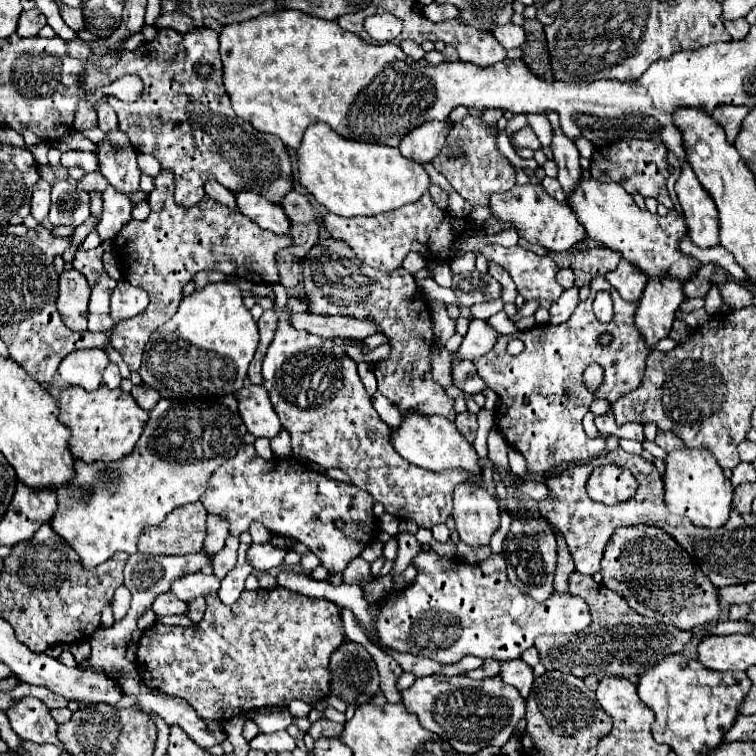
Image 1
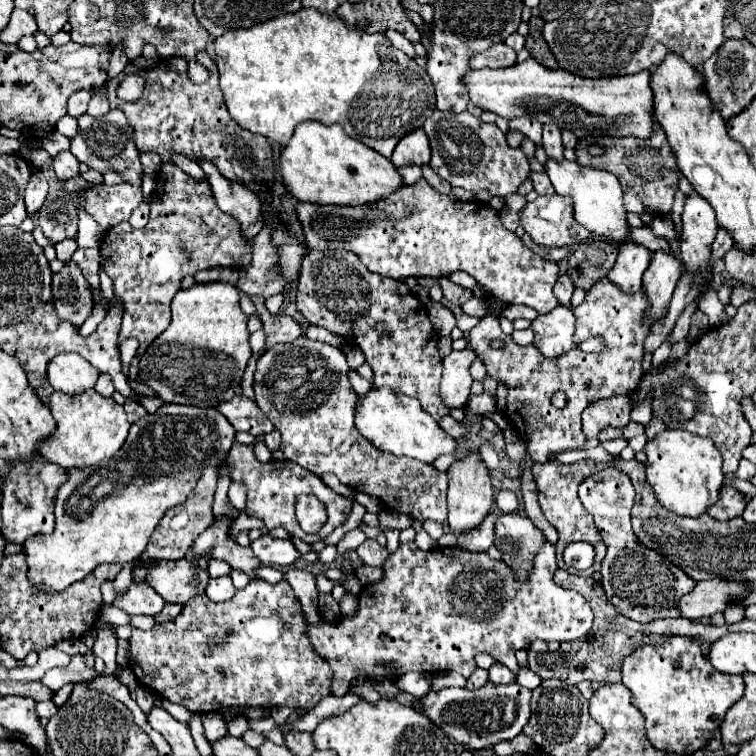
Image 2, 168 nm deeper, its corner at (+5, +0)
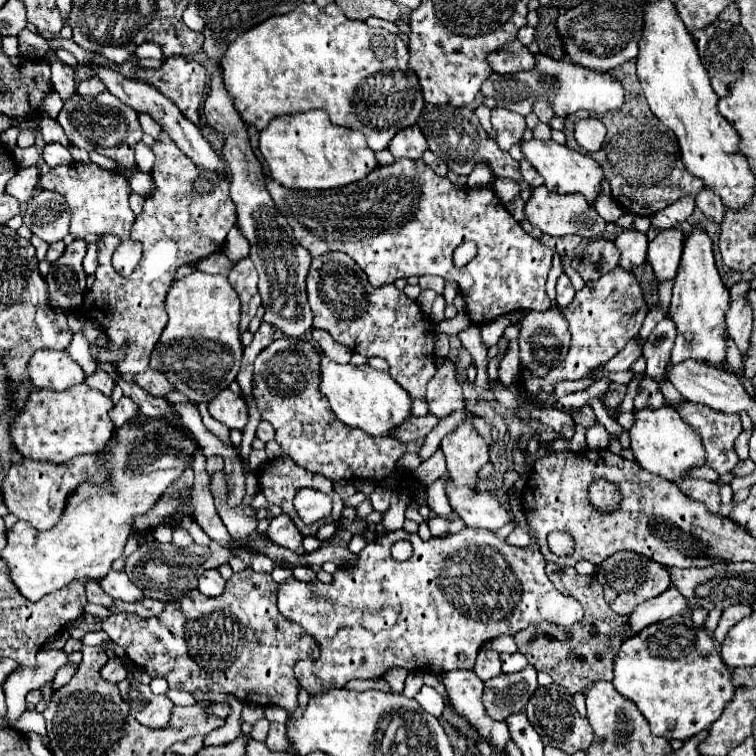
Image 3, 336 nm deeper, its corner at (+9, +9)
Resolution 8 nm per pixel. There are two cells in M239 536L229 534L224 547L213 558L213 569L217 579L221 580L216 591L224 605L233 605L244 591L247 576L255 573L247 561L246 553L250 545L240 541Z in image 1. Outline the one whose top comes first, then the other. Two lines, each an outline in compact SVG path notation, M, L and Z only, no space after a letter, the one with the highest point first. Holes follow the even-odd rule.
M229 534L225 539L224 547L219 550L213 558L213 569L217 579L222 580L232 569L234 569L238 559L238 547L240 545L240 537Z
M245 541L240 542L237 563L234 569L221 580L219 589L216 591L224 605L233 605L239 600L241 592L244 591L247 576L255 573L253 566L246 558L249 547L250 545L246 544Z

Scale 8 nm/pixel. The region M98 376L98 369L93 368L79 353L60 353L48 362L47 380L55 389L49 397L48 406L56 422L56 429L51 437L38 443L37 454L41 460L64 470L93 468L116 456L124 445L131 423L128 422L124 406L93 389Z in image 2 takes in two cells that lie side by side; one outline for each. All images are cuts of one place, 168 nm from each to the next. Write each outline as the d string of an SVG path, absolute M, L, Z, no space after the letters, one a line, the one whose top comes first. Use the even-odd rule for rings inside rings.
M64 352L48 362L47 380L58 392L74 395L94 388L98 379L98 369L75 352Z
M86 389L74 395L55 390L49 397L48 406L56 422L56 429L51 437L38 443L37 454L41 460L59 468L68 470L97 467L104 460L116 456L128 438L131 423L128 422L124 406L112 397L103 397L96 389Z

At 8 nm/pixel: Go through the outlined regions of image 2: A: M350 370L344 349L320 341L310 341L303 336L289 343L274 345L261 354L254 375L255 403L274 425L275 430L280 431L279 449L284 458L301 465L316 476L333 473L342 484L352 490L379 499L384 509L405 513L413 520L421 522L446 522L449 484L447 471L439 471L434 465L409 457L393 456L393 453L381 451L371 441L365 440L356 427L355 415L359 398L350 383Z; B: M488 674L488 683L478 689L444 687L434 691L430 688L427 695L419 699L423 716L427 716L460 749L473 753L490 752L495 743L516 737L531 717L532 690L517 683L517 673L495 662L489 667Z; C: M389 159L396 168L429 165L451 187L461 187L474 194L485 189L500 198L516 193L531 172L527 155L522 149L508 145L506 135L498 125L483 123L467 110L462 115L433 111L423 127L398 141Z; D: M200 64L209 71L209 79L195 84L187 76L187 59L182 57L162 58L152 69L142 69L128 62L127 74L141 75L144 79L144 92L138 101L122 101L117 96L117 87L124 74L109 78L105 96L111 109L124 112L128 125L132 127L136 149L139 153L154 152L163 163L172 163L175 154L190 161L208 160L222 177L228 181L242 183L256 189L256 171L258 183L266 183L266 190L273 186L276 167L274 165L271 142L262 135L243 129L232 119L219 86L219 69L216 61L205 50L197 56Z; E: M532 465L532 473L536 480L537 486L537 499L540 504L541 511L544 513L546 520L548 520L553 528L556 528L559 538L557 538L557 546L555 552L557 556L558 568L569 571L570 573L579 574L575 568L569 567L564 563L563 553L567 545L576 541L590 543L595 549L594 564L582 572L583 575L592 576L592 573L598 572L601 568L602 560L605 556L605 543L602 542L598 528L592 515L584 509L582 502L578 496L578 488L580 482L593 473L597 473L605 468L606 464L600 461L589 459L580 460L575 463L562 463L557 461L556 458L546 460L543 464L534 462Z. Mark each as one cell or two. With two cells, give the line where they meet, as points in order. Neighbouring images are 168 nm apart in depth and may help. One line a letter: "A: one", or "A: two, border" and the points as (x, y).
A: one
B: two, border (488, 682), (494, 684), (516, 682)
C: two, border (423, 127), (423, 131), (429, 140), (429, 164)
D: one
E: one

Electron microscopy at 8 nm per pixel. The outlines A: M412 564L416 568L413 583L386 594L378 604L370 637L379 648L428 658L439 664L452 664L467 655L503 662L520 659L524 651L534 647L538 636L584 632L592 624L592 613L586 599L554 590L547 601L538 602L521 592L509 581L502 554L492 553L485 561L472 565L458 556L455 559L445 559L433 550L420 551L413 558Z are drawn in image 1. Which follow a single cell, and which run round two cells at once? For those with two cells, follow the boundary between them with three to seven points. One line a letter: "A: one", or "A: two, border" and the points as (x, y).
A: one

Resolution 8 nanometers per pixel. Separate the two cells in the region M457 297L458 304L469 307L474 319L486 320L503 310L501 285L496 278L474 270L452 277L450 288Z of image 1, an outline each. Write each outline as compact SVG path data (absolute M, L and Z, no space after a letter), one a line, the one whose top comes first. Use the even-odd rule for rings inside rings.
M474 270L452 277L450 288L457 297L458 304L471 308L478 303L485 303L501 298L501 285L496 278Z
M501 298L494 299L493 301L487 301L485 303L478 303L470 308L471 316L474 319L489 319L492 315L503 310L504 305L505 303L503 303Z

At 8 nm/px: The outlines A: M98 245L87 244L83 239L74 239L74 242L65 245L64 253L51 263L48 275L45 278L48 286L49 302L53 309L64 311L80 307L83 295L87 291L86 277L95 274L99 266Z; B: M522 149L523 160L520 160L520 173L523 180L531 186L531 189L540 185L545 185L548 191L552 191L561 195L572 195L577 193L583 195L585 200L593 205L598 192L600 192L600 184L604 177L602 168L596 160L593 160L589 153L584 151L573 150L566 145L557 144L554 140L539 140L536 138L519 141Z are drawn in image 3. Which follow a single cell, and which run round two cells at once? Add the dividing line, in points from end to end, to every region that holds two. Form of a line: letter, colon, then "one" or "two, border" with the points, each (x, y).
A: two, border (88, 245), (82, 258), (82, 267), (87, 274)
B: two, border (524, 159), (535, 169), (544, 184)

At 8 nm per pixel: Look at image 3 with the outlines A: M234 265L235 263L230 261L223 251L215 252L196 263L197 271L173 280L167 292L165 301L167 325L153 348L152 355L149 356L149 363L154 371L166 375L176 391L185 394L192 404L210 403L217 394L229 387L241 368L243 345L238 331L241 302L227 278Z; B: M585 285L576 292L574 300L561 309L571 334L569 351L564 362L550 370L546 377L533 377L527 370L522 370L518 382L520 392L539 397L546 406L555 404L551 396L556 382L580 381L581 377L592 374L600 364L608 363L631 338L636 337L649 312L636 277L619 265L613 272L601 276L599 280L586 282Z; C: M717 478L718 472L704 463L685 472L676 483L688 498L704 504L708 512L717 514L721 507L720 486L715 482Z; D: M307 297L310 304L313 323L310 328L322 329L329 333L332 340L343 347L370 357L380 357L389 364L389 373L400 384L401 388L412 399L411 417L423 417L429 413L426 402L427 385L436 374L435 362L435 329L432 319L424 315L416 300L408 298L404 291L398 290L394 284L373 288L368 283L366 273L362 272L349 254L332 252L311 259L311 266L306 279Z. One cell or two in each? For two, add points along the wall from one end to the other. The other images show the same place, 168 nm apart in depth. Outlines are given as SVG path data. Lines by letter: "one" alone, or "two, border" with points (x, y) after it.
A: two, border (197, 271), (217, 273), (226, 277)
B: one
C: two, border (682, 478), (700, 478), (714, 481)
D: one

